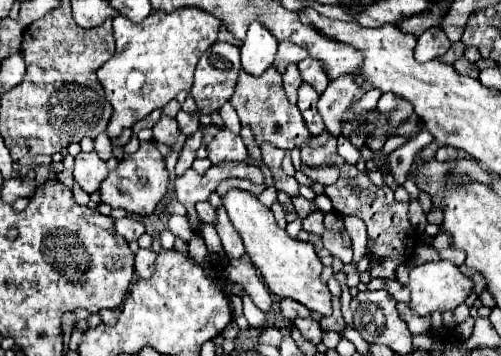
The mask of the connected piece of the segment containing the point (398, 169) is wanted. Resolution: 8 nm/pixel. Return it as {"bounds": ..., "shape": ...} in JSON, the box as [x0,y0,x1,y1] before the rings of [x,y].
{"bounds":[389,130,433,186],"shape":[[[422,130],[389,155],[389,167],[398,186],[402,186],[406,181],[415,154],[433,140],[433,136],[427,130]]]}

